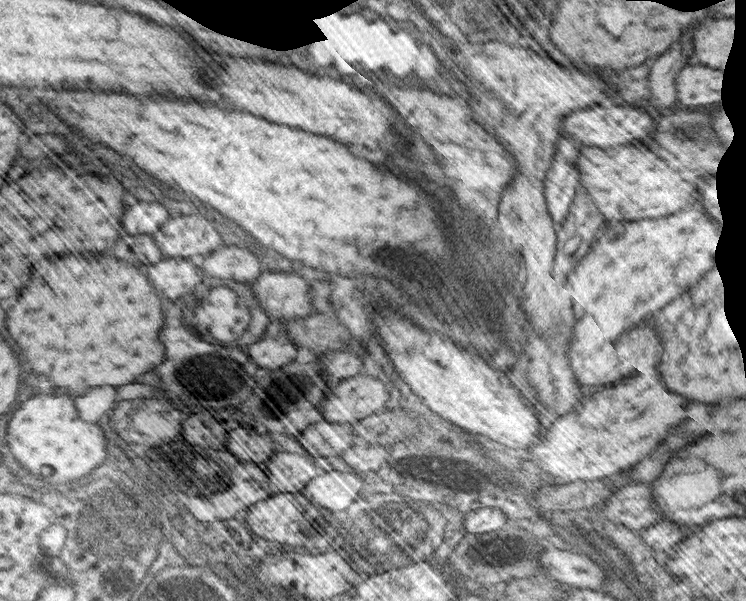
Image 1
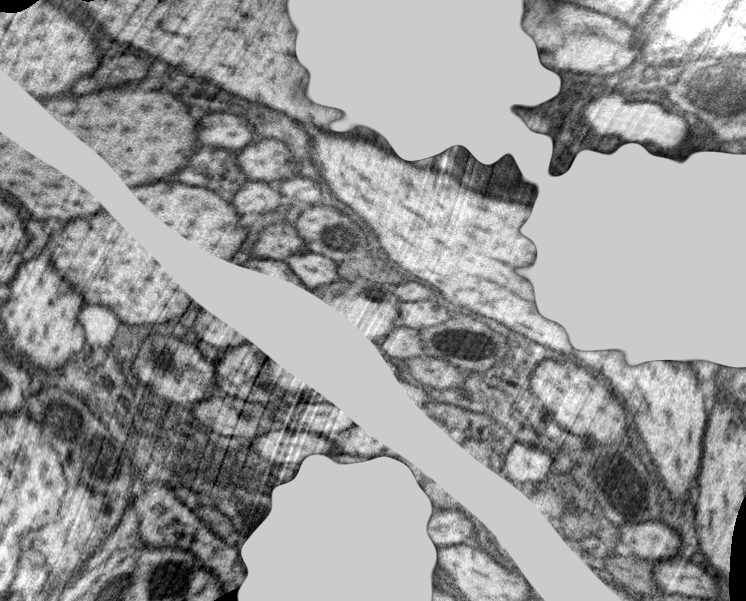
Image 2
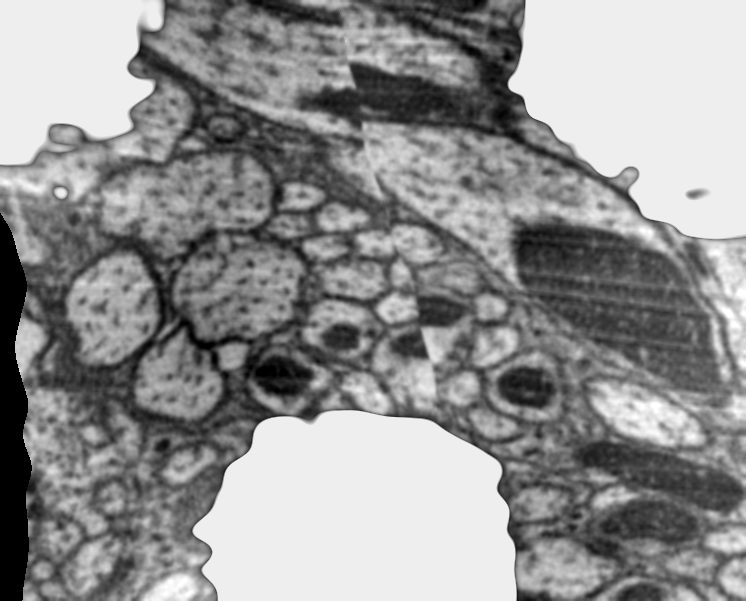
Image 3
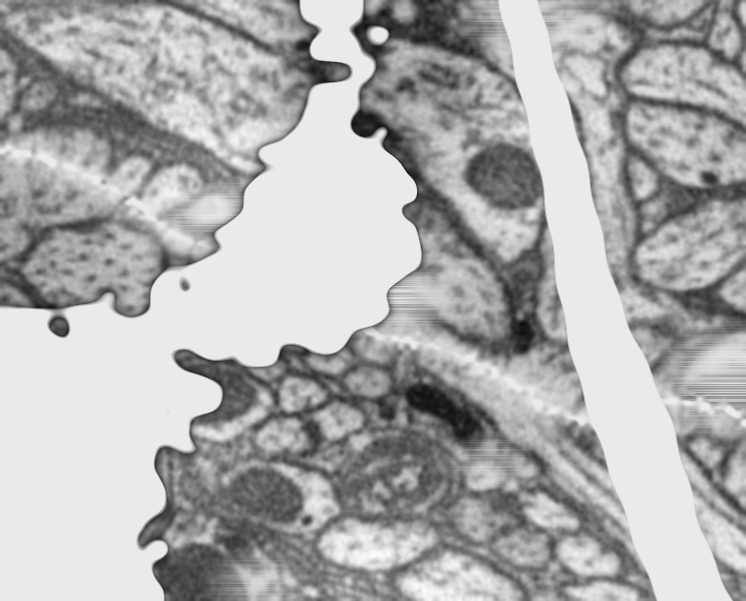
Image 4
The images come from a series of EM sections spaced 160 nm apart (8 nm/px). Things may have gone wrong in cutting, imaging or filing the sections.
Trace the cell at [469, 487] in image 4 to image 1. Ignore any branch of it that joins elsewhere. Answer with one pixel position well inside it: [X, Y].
[484, 520]

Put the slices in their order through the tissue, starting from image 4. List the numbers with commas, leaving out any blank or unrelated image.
4, 1, 3, 2

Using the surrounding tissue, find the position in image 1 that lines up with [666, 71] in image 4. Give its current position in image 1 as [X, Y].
[591, 125]

